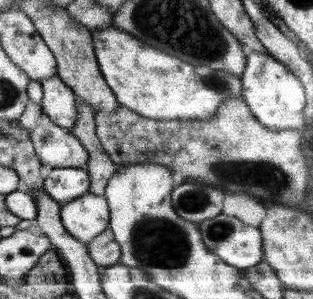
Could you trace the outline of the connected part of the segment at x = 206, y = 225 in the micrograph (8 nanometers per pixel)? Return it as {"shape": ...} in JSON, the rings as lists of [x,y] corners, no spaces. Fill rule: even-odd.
{"shape":[[[220,213],[214,218],[197,224],[202,236],[202,243],[210,252],[219,256],[230,266],[245,269],[260,264],[263,261],[264,247],[259,228],[244,225],[238,218]]]}

